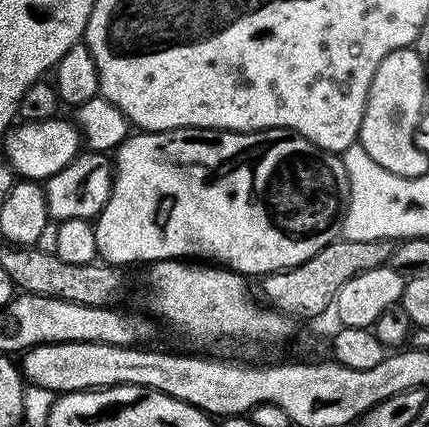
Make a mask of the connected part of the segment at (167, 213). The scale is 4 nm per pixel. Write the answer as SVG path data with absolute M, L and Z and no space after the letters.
M180 128L179 130L152 130L134 132L123 140L112 158L114 183L108 204L99 212L94 222L96 248L101 261L119 268L127 268L133 262L153 264L167 260L209 260L221 264L243 276L275 274L277 270L287 270L296 264L304 264L320 248L324 248L342 234L342 222L350 203L350 172L341 157L320 149L312 140L294 133L293 130L201 130L200 128Z

